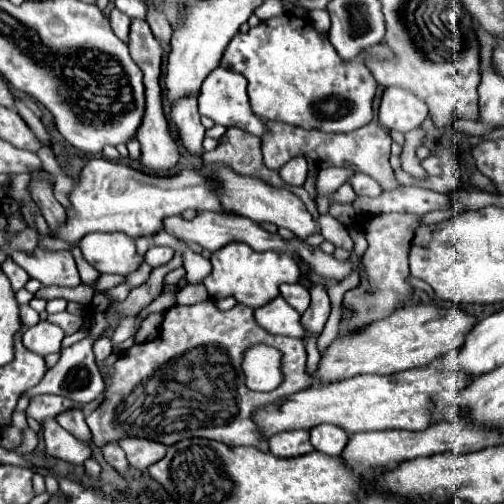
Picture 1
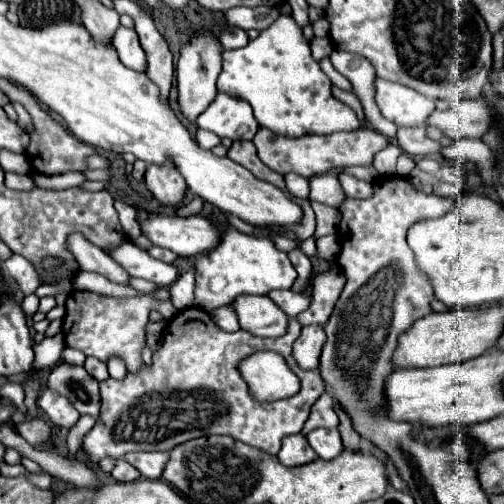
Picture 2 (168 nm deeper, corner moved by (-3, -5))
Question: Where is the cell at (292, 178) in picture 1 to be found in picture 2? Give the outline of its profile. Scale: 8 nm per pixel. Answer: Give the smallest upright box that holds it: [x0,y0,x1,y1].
[285,174,309,198]

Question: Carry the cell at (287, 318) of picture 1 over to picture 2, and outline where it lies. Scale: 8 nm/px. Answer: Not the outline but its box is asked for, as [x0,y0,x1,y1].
[231,296,289,338]

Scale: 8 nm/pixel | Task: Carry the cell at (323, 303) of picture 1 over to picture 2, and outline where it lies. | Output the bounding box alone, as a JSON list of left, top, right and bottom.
[293,326,325,370]

